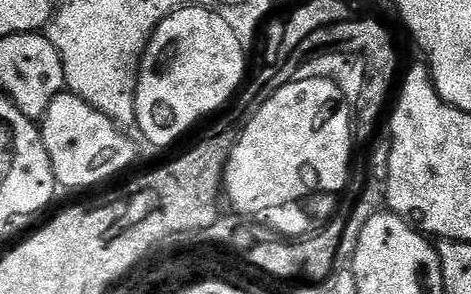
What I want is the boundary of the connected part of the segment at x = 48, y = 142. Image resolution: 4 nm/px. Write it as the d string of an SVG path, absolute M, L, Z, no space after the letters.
M61 92L54 96L39 127L44 137L44 147L50 156L50 164L54 168L54 176L63 189L64 186L68 190L96 186L122 173L136 158L136 146L120 131L123 129L71 92Z

